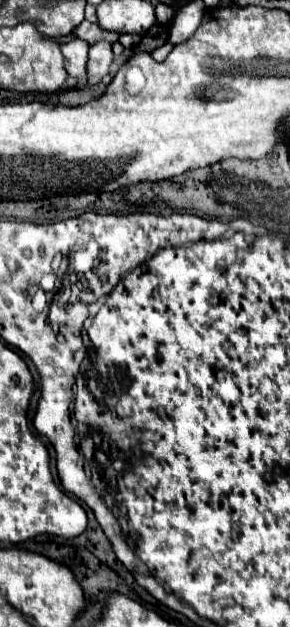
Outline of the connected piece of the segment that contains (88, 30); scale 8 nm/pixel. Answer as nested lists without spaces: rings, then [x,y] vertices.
[[[83,20],[83,22],[79,24],[79,28],[75,28],[73,34],[75,34],[77,38],[85,40],[89,46],[93,46],[93,44],[99,42],[99,40],[107,40],[107,42],[111,42],[111,44],[113,44],[113,40],[115,40],[115,42],[119,40],[119,34],[117,34],[117,32],[107,32],[107,30],[99,28],[97,24],[87,22],[87,20]]]

